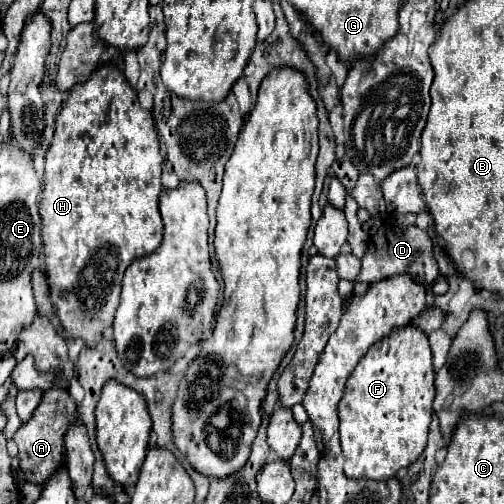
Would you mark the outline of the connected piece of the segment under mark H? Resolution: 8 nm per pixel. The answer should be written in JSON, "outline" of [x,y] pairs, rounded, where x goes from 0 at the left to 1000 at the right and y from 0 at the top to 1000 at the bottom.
{"outline":[[[196,127],[181,159],[141,175],[129,210],[109,234],[109,270],[89,310],[89,361],[77,401],[101,599],[121,647],[141,667],[165,671],[173,687],[188,683],[188,667],[224,639],[248,532],[264,516],[308,500],[319,484],[323,444],[312,413],[323,381],[319,341],[323,310],[300,218],[276,210],[272,179],[260,175],[236,127]]]}

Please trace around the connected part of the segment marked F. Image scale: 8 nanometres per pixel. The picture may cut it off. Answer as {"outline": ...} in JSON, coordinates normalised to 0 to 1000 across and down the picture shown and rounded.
{"outline":[[[808,643],[744,679],[696,738],[673,798],[673,865],[685,940],[696,948],[768,952],[839,897],[863,786],[859,702],[847,663]]]}

